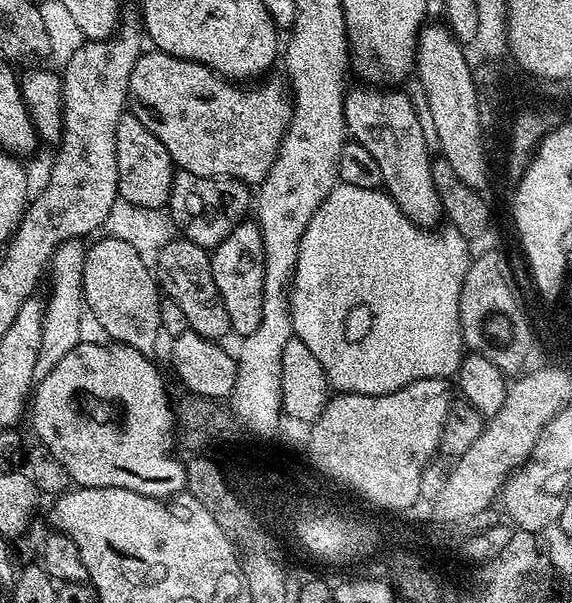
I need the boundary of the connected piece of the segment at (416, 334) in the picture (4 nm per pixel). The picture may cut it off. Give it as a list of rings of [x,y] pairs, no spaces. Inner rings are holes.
[[[337,183],[331,194],[322,202],[320,209],[314,214],[314,218],[310,218],[310,226],[306,226],[306,234],[300,243],[296,279],[293,280],[290,289],[292,331],[295,339],[306,342],[310,354],[314,354],[318,362],[322,362],[322,370],[326,370],[329,385],[337,393],[357,392],[367,396],[384,396],[387,392],[405,388],[407,384],[415,380],[455,377],[466,355],[464,335],[460,329],[460,295],[462,282],[466,278],[470,263],[468,248],[470,248],[469,241],[465,240],[462,234],[458,234],[458,230],[454,227],[444,226],[439,230],[419,228],[392,201],[387,191],[379,188],[362,190],[362,186]]]

